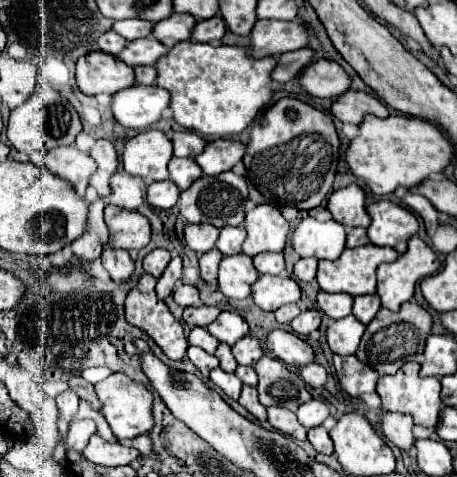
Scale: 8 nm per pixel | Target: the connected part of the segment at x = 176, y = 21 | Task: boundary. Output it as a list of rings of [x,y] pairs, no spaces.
[[[172,14],[154,24],[152,36],[162,42],[166,48],[172,48],[180,40],[188,40],[196,20],[190,14]]]

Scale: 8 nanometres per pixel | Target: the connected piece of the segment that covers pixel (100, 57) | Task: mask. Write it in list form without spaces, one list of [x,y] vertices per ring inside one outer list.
[[[90,52],[82,58],[78,58],[78,62],[76,62],[76,84],[78,84],[80,92],[84,92],[88,96],[94,96],[100,92],[114,94],[114,92],[134,84],[134,70],[128,64],[124,64],[122,60],[118,60],[116,56],[110,56],[106,52]]]

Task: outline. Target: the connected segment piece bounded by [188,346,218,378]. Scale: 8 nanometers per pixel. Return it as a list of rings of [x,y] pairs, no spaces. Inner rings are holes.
[[[190,346],[190,348],[188,348],[188,358],[190,358],[190,362],[200,370],[200,374],[202,374],[204,378],[208,378],[210,370],[218,368],[218,358],[212,356],[212,354],[206,354],[202,348]]]

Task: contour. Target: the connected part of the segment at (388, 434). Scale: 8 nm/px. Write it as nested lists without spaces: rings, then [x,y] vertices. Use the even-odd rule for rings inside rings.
[[[384,412],[380,418],[380,430],[386,440],[396,444],[398,448],[412,448],[414,436],[412,436],[412,418],[408,414],[398,412]]]

